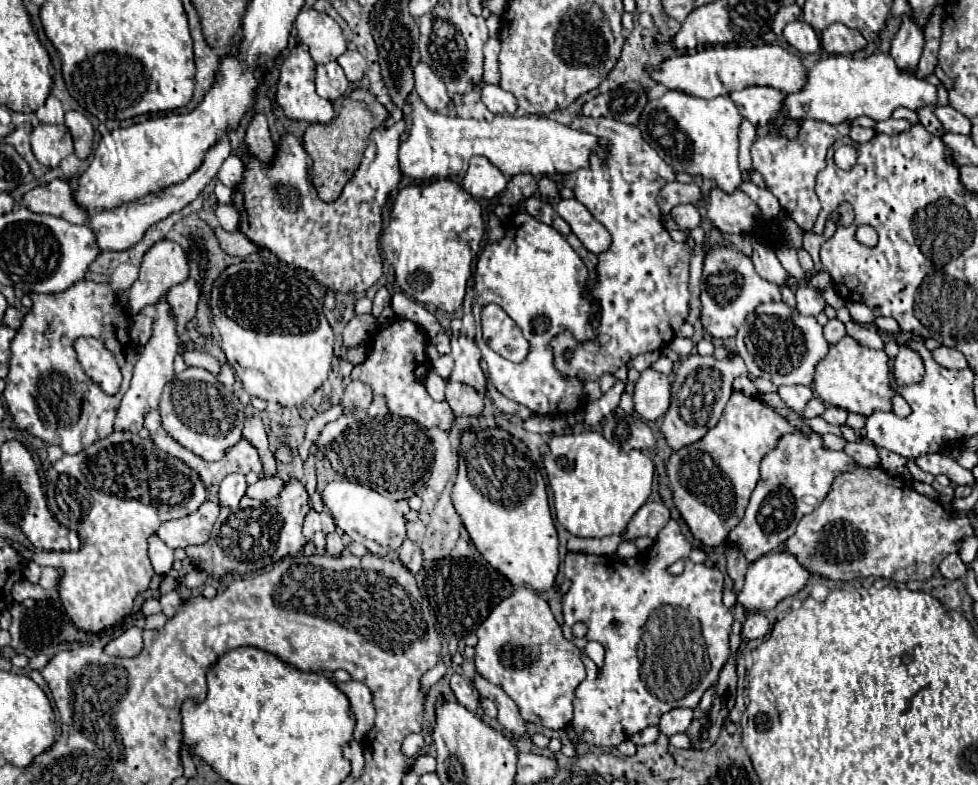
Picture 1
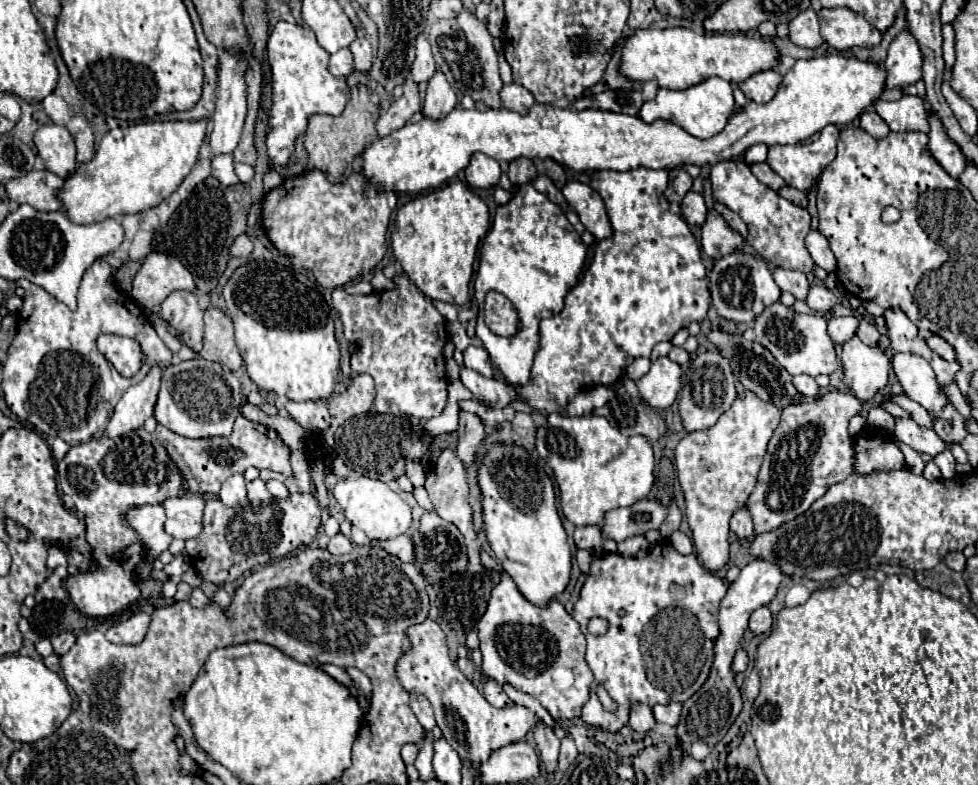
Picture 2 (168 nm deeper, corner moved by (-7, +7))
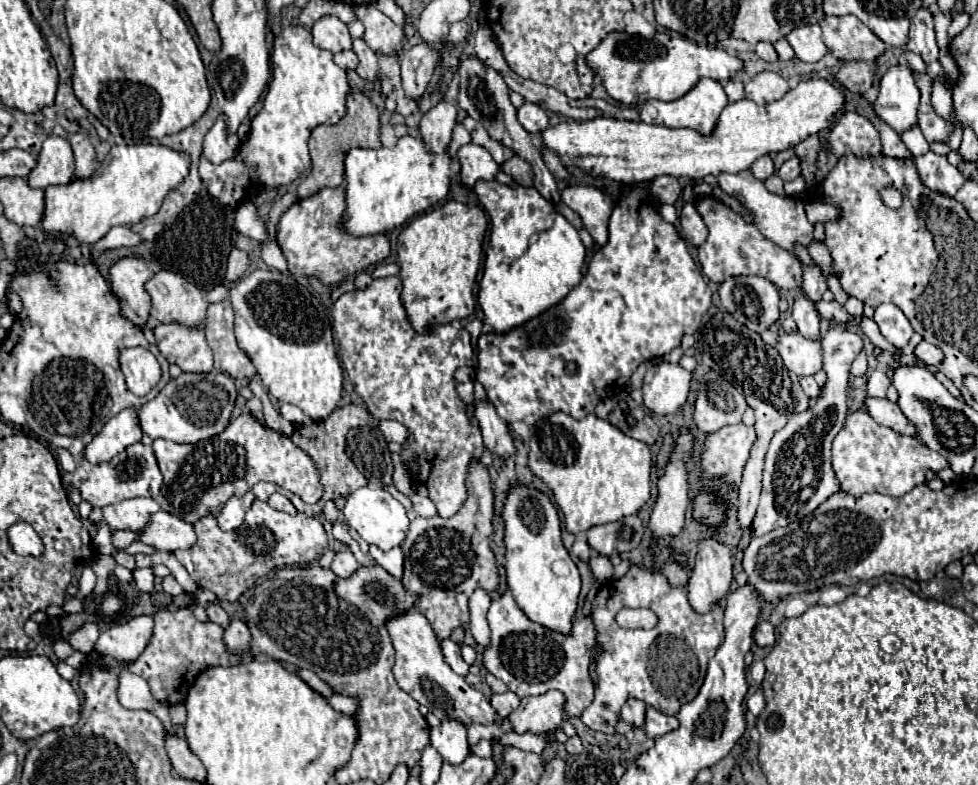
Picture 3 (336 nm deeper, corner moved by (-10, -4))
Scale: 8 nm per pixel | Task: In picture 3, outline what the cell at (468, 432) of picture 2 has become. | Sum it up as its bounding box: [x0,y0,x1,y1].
[401,463,499,647]

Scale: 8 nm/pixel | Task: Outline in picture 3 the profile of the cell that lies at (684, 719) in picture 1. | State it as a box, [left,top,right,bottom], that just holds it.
[645,707,679,739]

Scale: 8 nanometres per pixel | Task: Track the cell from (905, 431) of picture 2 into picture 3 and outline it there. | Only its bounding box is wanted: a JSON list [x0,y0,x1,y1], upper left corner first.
[863,397,915,435]

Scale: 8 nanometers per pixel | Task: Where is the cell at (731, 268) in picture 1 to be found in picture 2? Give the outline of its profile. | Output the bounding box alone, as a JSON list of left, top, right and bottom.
[710,250,780,324]

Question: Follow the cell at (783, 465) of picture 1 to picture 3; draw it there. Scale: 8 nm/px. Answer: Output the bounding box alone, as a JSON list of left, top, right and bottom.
[751,327,861,535]

